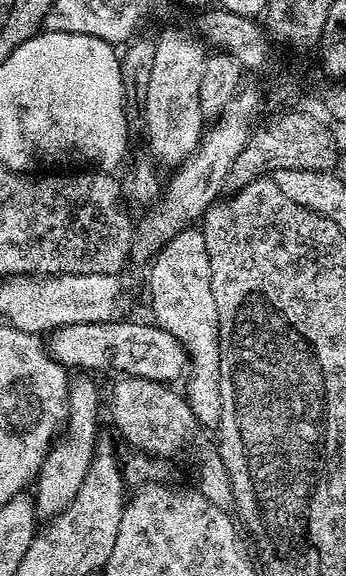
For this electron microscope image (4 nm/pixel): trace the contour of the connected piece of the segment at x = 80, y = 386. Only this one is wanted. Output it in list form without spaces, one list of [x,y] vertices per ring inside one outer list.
[[[81,376],[85,378],[74,377],[69,383],[69,411],[65,417],[65,425],[63,433],[49,447],[47,456],[41,465],[41,471],[37,473],[35,479],[35,487],[37,486],[37,494],[32,495],[34,506],[37,507],[38,519],[48,520],[55,517],[59,512],[63,512],[71,504],[71,500],[75,500],[75,496],[79,492],[79,488],[83,484],[83,480],[87,476],[87,468],[93,459],[93,452],[97,448],[99,435],[97,435],[97,409],[101,406],[101,398],[97,395],[97,386],[92,382],[92,377]]]

